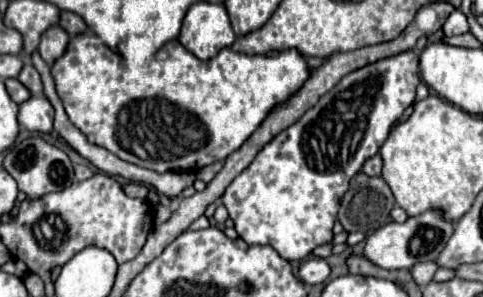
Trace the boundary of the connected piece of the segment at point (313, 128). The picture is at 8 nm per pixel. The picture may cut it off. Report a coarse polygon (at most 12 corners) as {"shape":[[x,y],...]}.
{"shape":[[415,52],[343,76],[221,202],[303,260],[415,100]]}

